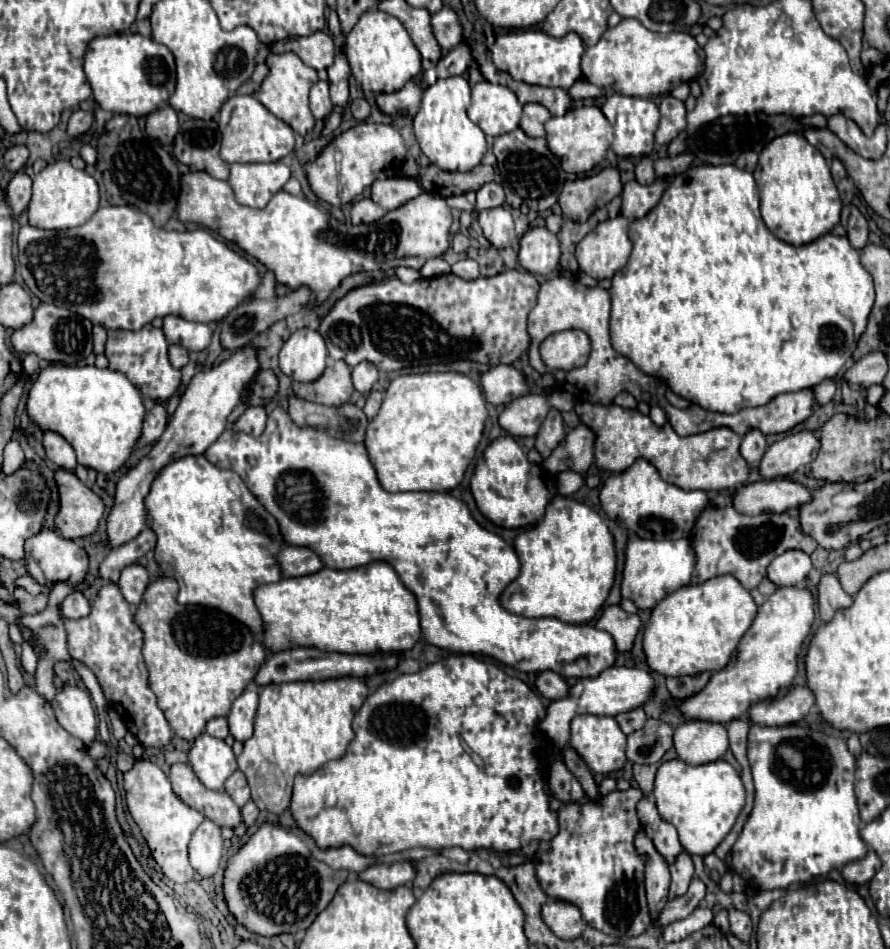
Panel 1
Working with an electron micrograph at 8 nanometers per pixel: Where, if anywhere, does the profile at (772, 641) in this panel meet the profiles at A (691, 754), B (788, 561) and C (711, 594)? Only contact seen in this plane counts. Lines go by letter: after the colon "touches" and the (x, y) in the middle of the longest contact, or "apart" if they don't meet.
A: touches (706, 720)
B: touches (790, 585)
C: touches (738, 643)

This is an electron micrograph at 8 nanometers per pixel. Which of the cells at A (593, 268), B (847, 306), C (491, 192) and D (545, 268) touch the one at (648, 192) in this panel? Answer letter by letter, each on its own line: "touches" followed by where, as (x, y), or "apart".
A: touches (624, 217)
B: touches (652, 207)
C: apart
D: apart

